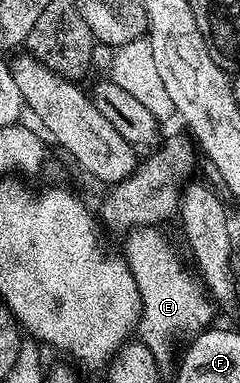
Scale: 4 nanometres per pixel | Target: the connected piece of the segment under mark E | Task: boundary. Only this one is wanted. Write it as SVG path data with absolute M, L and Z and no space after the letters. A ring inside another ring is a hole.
M140 228L137 229L137 236L138 245L134 248L134 257L131 255L128 260L142 299L142 318L138 322L136 332L148 350L157 358L162 358L169 350L173 336L178 336L181 332L197 334L211 327L213 320L210 319L214 314L210 310L211 301L203 285L195 279L192 272L190 277L189 270L174 253L173 246L158 230Z

